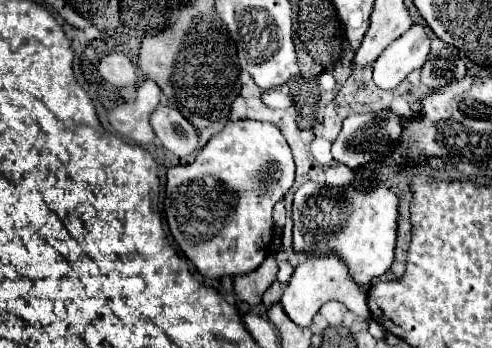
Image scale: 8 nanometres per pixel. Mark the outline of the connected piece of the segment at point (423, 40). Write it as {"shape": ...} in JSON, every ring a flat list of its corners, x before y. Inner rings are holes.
{"shape":[[413,24,403,36,393,40,373,62,373,82,383,90,393,90,405,76,419,70,429,54,429,32,421,24]]}

